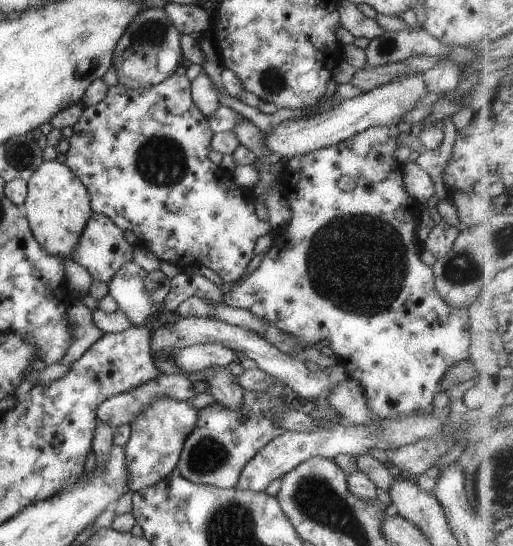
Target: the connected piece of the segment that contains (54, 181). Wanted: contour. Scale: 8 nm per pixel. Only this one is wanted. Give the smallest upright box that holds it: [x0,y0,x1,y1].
[23,160,92,264]

